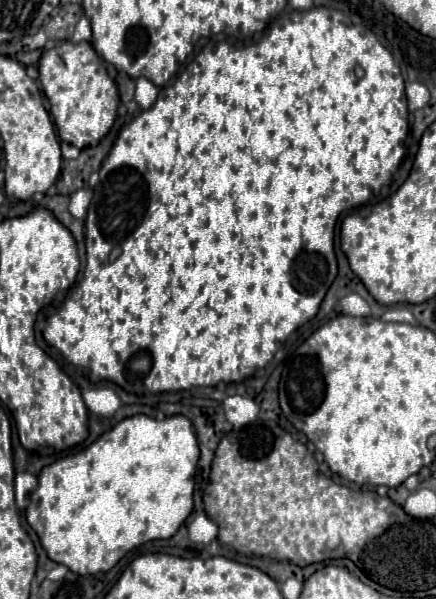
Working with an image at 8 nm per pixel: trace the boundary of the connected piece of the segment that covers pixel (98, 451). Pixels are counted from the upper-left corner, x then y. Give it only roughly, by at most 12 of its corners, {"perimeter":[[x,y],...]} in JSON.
{"perimeter":[[124,419],[40,471],[52,561],[106,573],[192,513],[192,423]]}

